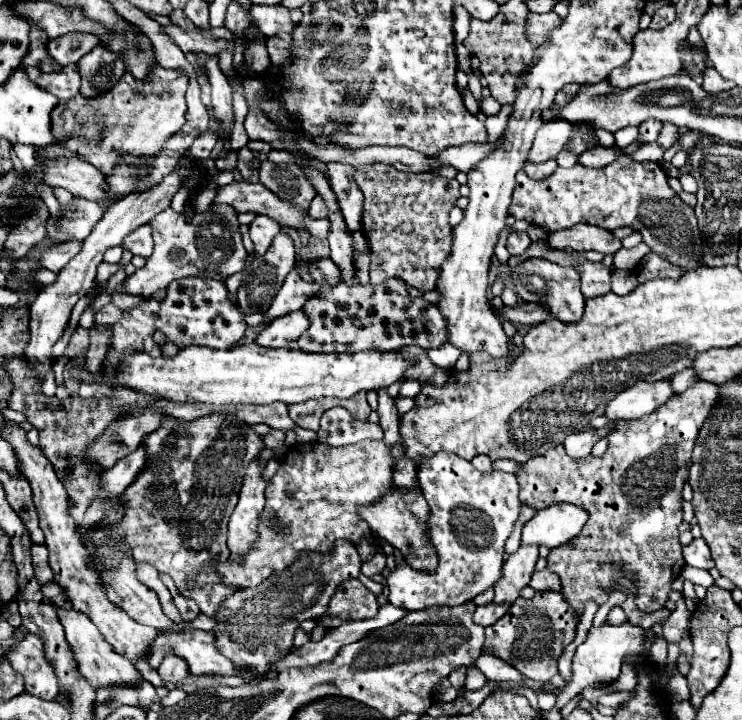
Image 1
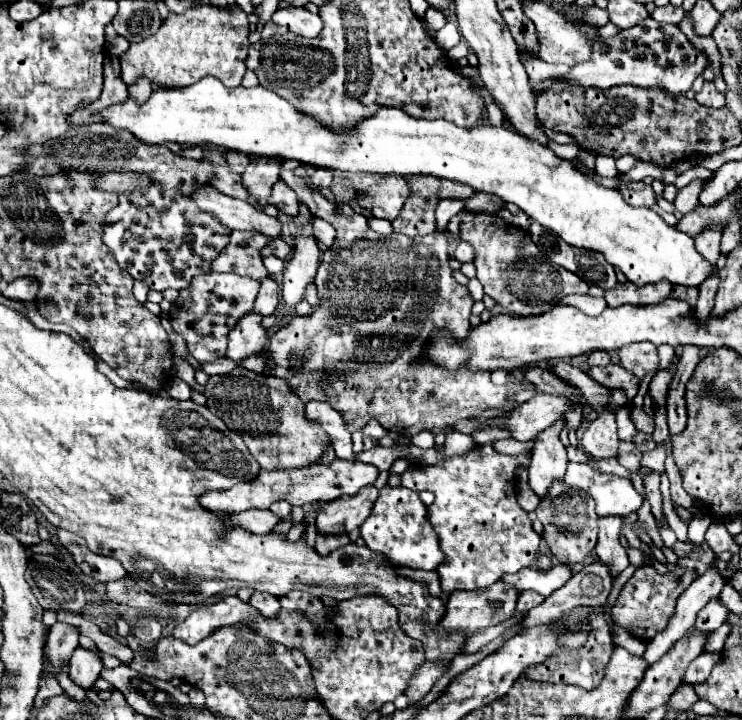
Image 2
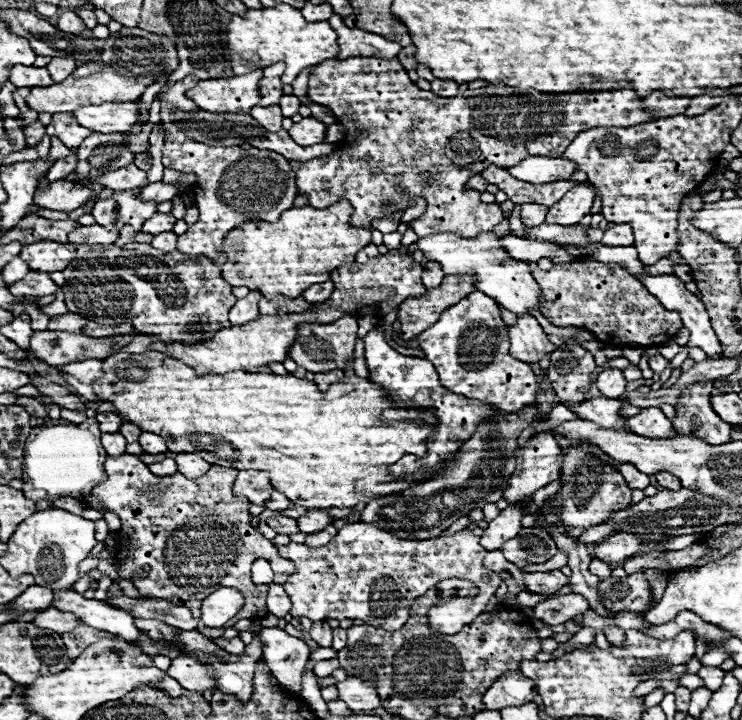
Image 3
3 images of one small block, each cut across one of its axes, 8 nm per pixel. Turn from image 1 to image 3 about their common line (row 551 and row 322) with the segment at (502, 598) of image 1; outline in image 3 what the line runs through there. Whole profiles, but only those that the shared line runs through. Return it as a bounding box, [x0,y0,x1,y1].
[510,316,560,364]

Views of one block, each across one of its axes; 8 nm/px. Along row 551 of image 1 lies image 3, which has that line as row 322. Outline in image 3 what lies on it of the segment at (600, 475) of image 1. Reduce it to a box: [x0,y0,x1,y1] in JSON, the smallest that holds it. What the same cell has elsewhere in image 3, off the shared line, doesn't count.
[532,256,682,346]

